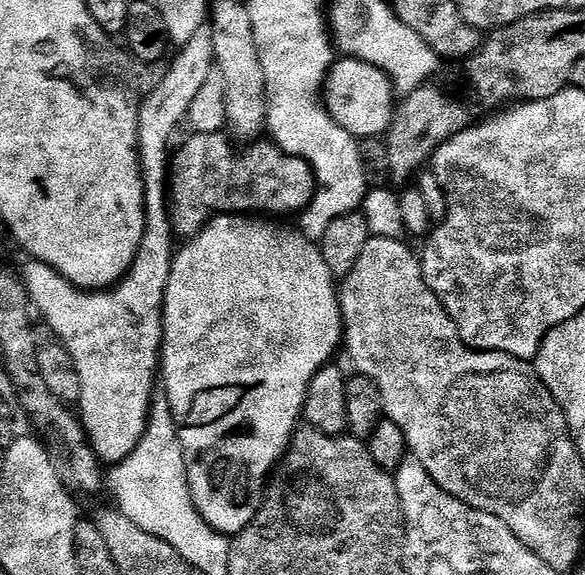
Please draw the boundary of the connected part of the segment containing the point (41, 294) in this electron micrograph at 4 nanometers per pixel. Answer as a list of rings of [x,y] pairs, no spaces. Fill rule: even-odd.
[[[199,36],[196,39],[192,39],[190,42],[181,45],[181,48],[177,51],[178,56],[171,64],[168,72],[163,76],[162,80],[153,88],[152,92],[139,103],[138,113],[140,114],[140,126],[138,127],[138,160],[141,162],[141,176],[144,182],[145,190],[145,222],[144,222],[144,238],[140,242],[138,247],[138,253],[134,256],[134,263],[130,265],[129,272],[125,277],[118,281],[117,284],[105,289],[105,290],[87,290],[85,288],[78,288],[72,282],[68,282],[62,275],[56,270],[52,270],[52,266],[42,264],[39,260],[27,259],[26,269],[21,269],[20,279],[23,284],[26,285],[26,294],[30,298],[30,303],[36,309],[41,319],[50,329],[54,331],[60,338],[60,342],[64,342],[64,346],[68,350],[68,354],[72,358],[72,362],[76,366],[76,374],[80,374],[80,398],[77,402],[77,407],[82,408],[80,411],[80,419],[82,427],[86,433],[86,438],[89,440],[90,445],[94,447],[94,452],[98,455],[98,459],[102,461],[103,465],[113,466],[115,464],[121,464],[123,460],[128,458],[128,454],[132,454],[132,450],[136,450],[136,446],[140,442],[140,438],[144,438],[144,430],[146,429],[146,423],[150,417],[150,402],[154,399],[154,393],[156,391],[156,385],[154,385],[154,379],[157,381],[160,376],[160,357],[162,354],[162,307],[166,301],[166,283],[168,282],[168,274],[170,273],[170,267],[174,261],[174,254],[176,251],[176,233],[172,222],[170,221],[170,205],[168,199],[168,185],[169,185],[169,163],[172,159],[170,140],[173,138],[178,124],[184,122],[187,119],[189,109],[192,106],[192,102],[196,99],[196,95],[203,88],[208,79],[209,74],[215,67],[216,61],[214,59],[214,51],[212,50],[212,42],[208,36]]]

